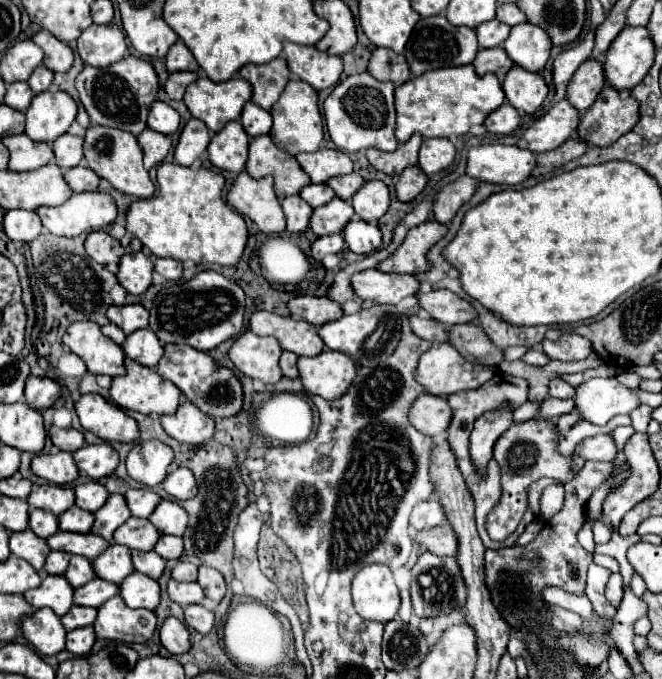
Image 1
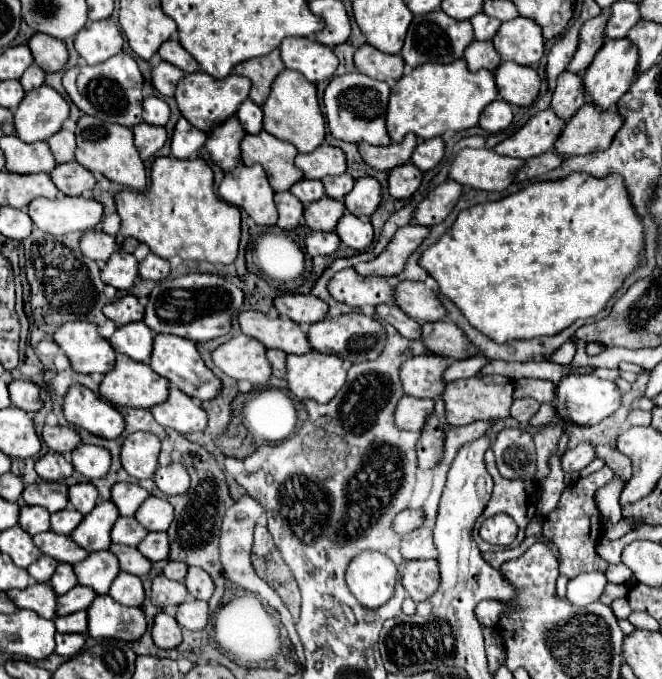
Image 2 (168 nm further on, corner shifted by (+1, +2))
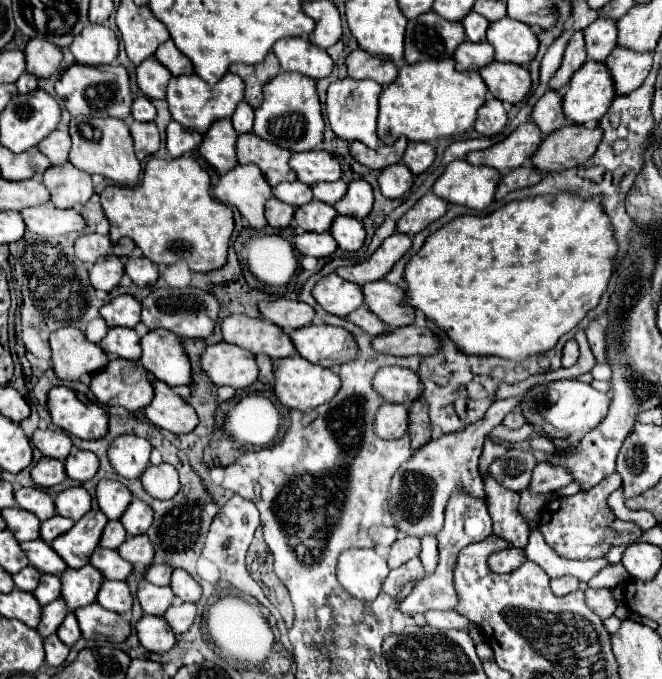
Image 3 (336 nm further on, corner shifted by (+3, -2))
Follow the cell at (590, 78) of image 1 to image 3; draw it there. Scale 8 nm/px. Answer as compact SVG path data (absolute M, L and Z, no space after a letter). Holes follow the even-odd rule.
M549 90L543 94L543 98L535 104L533 122L541 128L541 132L547 136L567 124L567 118L563 116L563 96L559 90Z

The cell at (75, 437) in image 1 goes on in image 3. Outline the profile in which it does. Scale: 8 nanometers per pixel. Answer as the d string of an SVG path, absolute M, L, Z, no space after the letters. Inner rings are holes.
M35 430L33 444L43 452L43 456L45 454L63 454L63 456L55 456L57 460L65 460L73 448L69 434L53 432L53 430Z

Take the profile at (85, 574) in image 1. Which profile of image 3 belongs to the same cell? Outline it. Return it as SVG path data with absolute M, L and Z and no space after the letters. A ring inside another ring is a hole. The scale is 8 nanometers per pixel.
M43 574L41 576L41 584L37 586L37 590L33 592L39 600L41 606L57 600L61 596L61 580L55 574Z

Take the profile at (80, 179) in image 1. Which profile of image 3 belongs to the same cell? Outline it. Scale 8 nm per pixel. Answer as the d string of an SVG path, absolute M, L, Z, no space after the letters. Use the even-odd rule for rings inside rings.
M71 162L51 166L43 174L43 182L51 192L51 202L57 208L75 208L93 196L91 176L73 168Z

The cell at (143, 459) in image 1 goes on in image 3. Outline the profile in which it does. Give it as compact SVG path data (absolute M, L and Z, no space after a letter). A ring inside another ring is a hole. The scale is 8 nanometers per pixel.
M119 436L109 448L109 462L123 478L141 478L149 468L151 444L139 436Z

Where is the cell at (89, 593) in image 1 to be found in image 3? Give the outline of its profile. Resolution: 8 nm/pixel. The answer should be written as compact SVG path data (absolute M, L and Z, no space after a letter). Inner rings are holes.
M55 600L55 602L51 602L51 604L47 604L45 608L43 608L43 616L41 616L41 624L37 626L37 630L41 632L41 636L43 638L47 638L47 636L51 636L51 634L55 634L57 632L57 628L61 626L61 622L65 620L65 616L69 614L69 608L67 608L67 604L65 604L65 600Z

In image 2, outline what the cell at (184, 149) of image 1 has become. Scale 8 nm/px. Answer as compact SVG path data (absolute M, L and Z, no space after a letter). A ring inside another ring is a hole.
M179 118L175 124L173 140L171 140L171 154L175 158L191 158L207 140L207 134L189 124L185 118Z

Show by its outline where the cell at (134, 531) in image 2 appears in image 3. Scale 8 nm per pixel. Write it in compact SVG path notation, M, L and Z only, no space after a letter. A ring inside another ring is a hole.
M111 520L111 522L107 522L99 544L101 544L103 548L113 548L113 550L117 550L117 548L125 542L125 538L127 538L127 532L125 532L123 524L121 524L119 520Z

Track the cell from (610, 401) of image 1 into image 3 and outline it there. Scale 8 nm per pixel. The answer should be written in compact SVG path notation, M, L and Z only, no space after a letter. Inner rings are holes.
M557 380L541 386L533 386L529 392L523 394L521 410L529 424L533 424L539 432L551 439L567 438L577 432L589 432L609 412L609 396L595 390L591 384L579 380Z

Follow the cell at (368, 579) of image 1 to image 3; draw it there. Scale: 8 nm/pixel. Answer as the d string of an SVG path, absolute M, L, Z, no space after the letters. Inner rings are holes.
M351 548L351 550L345 550L341 556L339 556L339 564L337 564L337 578L339 582L343 584L343 588L355 596L357 600L365 600L365 602L371 602L379 596L381 588L383 588L383 580L387 578L389 574L389 566L387 566L387 560L385 556L381 556L377 550L373 548Z

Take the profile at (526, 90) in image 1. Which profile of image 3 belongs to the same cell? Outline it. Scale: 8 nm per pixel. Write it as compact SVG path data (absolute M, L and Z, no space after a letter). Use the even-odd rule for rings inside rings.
M495 60L481 68L479 74L485 80L489 92L501 102L519 104L531 90L529 70L519 64L501 64Z

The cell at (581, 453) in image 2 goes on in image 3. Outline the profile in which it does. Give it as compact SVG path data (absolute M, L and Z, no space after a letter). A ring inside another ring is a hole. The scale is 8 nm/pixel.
M539 462L533 470L533 480L529 488L537 494L543 494L543 492L557 492L559 488L571 482L573 482L573 474L569 468L555 466L549 462Z

